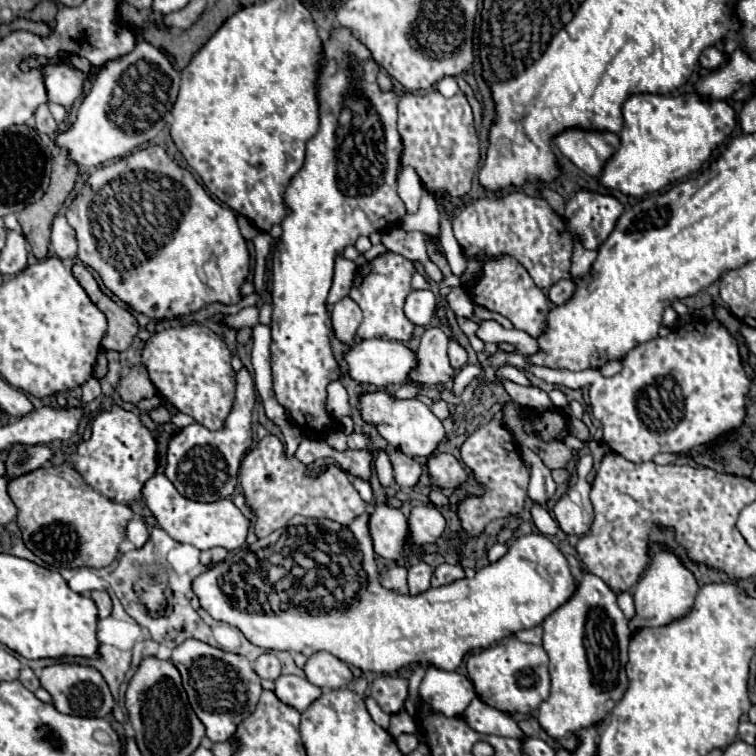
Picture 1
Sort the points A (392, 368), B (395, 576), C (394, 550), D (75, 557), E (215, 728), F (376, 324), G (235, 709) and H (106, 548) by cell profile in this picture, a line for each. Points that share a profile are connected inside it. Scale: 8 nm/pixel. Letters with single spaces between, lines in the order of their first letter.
A
B
C
D H
E G
F

